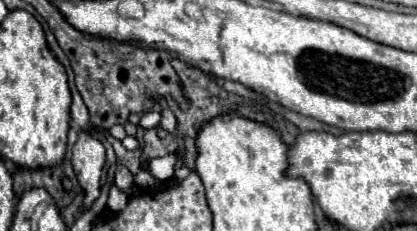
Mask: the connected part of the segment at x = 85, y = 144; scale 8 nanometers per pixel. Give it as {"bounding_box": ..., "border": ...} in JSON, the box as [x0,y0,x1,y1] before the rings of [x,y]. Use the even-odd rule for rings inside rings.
{"bounding_box":[72,131,106,211],"border":[[[80,131],[72,151],[72,165],[80,187],[84,189],[84,201],[82,201],[84,211],[88,211],[92,203],[100,197],[100,179],[104,161],[106,161],[104,145],[90,133]]]}

